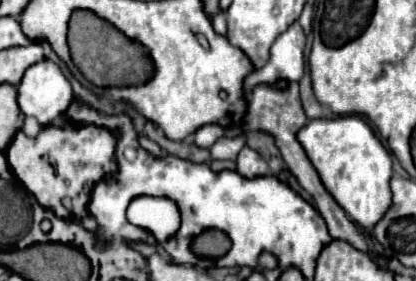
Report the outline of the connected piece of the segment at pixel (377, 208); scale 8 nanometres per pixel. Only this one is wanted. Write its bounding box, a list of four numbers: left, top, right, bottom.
[297,115,393,231]

